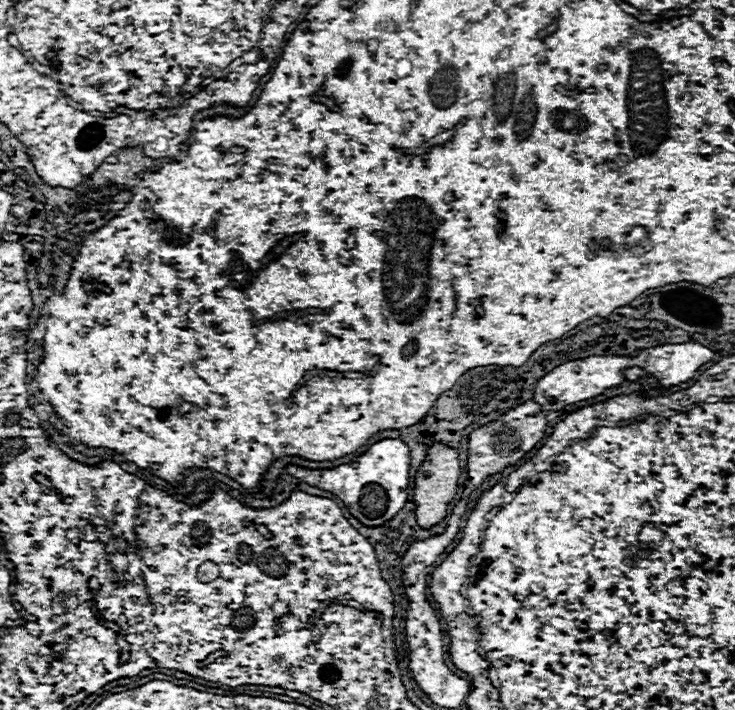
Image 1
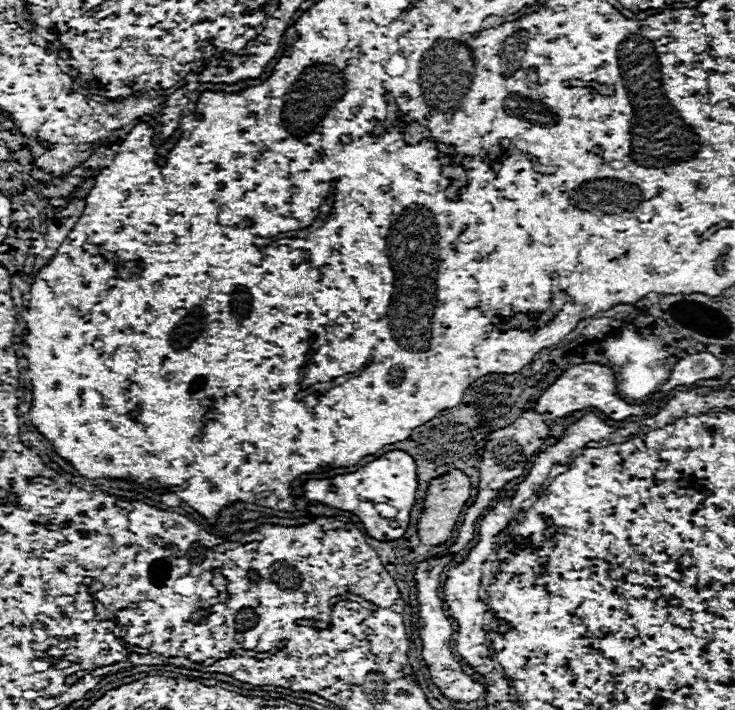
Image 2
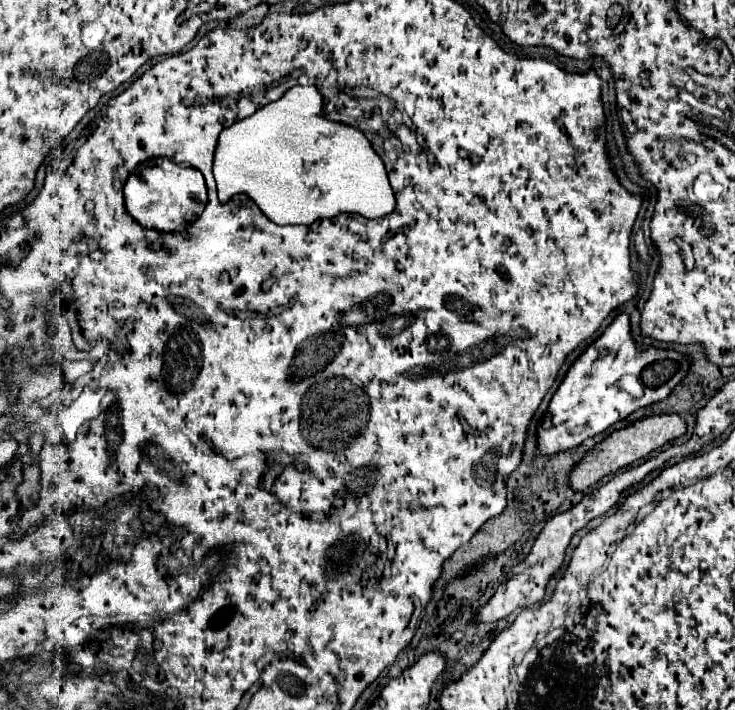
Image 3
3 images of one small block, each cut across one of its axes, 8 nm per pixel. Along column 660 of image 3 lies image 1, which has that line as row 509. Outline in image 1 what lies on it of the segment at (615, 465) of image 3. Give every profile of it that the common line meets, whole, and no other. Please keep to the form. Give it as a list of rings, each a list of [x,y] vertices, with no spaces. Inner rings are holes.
[[[432,442],[428,446],[426,458],[420,464],[420,470],[416,472],[416,480],[414,480],[414,504],[416,504],[414,514],[416,514],[416,522],[422,528],[432,528],[446,516],[448,504],[456,496],[460,474],[462,470],[460,470],[460,460],[456,450],[442,442]]]

